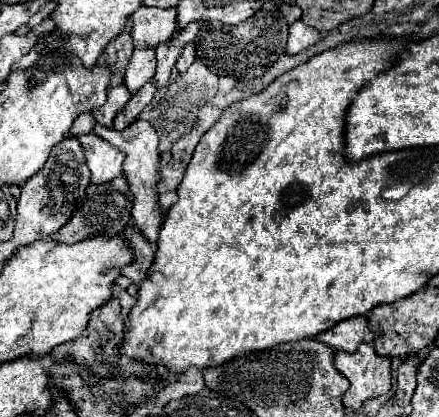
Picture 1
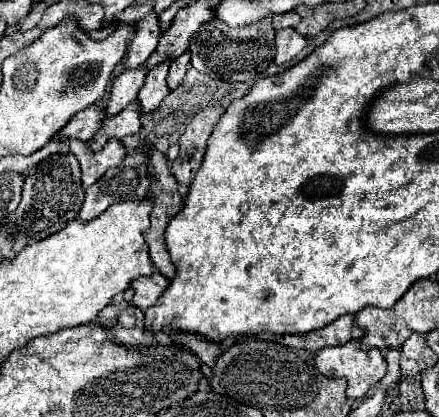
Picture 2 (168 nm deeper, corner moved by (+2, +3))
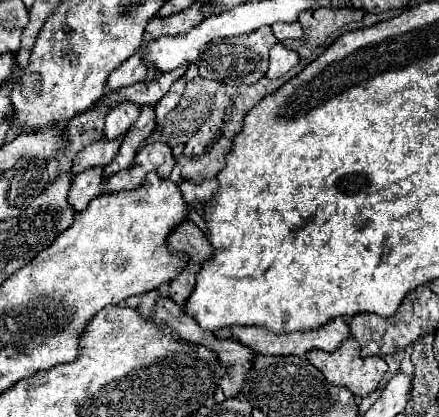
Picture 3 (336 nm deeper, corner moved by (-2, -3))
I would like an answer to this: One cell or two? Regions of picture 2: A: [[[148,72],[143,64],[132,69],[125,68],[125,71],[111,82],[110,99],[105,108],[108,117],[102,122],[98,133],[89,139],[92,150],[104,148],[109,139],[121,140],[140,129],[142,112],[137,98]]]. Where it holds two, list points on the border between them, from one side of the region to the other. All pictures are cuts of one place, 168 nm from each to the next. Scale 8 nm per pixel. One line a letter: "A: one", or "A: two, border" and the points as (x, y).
A: two, border (136, 100), (134, 99), (118, 113), (108, 116)

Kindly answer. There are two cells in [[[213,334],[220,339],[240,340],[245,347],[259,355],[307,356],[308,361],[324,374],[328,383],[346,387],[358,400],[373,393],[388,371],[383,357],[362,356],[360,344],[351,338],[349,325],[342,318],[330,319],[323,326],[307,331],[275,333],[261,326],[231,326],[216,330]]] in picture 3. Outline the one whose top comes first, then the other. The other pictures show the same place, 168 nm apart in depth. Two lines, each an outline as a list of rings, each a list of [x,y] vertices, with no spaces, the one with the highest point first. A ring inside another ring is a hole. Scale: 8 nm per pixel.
[[[334,318],[324,323],[323,326],[307,330],[293,331],[290,333],[275,333],[268,328],[261,326],[231,326],[213,332],[216,338],[237,339],[245,347],[252,349],[259,355],[274,356],[307,356],[310,350],[322,350],[324,352],[333,352],[346,339],[351,338],[349,325],[342,318]]]
[[[354,338],[346,339],[333,352],[310,350],[308,351],[307,358],[316,369],[319,369],[324,374],[328,383],[346,387],[352,391],[358,400],[373,393],[379,387],[378,384],[386,371],[388,371],[388,365],[383,357],[362,356],[360,344]]]

